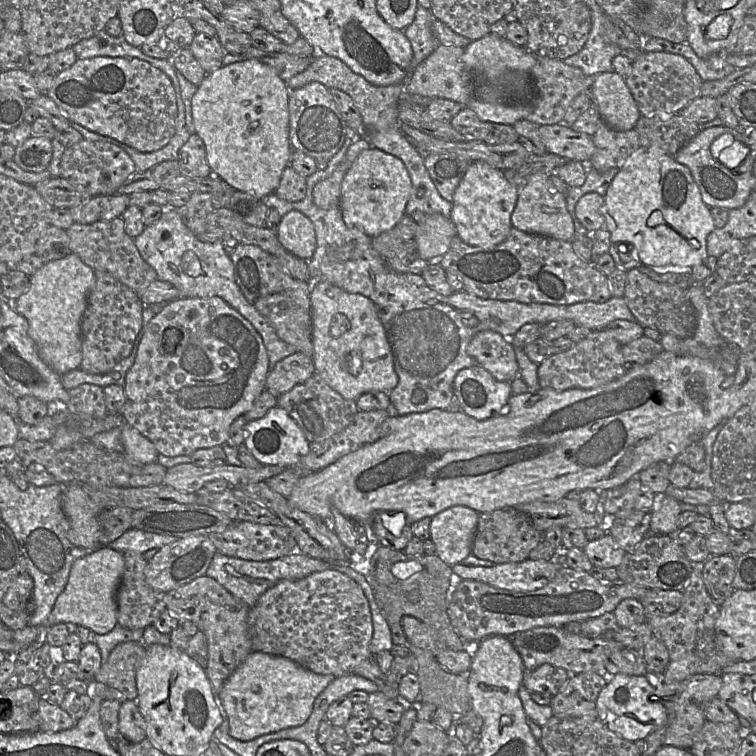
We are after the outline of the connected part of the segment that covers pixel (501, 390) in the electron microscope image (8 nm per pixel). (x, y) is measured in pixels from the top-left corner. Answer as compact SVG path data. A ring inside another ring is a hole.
M479 365L460 370L454 380L454 401L458 408L477 420L500 415L511 395L510 382L496 380Z

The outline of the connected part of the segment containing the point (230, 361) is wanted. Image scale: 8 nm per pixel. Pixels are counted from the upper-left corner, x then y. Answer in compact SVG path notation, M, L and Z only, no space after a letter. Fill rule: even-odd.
M220 297L178 298L162 306L161 310L150 320L146 331L141 337L137 346L134 363L125 375L123 388L126 399L121 415L123 416L125 422L132 425L141 434L147 437L155 445L160 454L167 455L169 457L181 455L191 456L193 452L198 449L222 446L227 442L228 431L231 424L239 416L250 411L261 393L266 389L268 374L269 358L263 339L254 326L236 309L231 307ZM169 328L176 328L181 331L181 341L177 349L172 353L166 352L163 346L164 333Z

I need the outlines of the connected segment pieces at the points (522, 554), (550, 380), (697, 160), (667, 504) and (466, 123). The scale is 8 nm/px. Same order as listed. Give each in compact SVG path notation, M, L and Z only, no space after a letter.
M514 507L479 514L472 553L482 560L489 560L495 564L522 562L544 538L544 532L536 529L530 518Z
M607 330L592 331L588 337L574 344L569 350L555 353L538 365L540 387L556 391L571 388L591 389L616 380L631 366L621 353L621 345Z
M739 124L739 128L731 129L726 126L720 125L715 127L710 127L705 130L699 132L699 134L693 138L689 143L687 143L684 147L682 147L674 156L673 158L680 164L686 166L699 188L701 197L703 202L709 207L721 207L727 210L735 209L742 207L745 202L747 201L750 194L753 192L752 189L752 168L753 168L753 161L752 161L752 154L751 150L749 149L749 154L744 161L734 169L728 169L724 165L722 165L719 161L717 161L712 155L712 143L724 133L730 133L734 136L736 140L742 142L744 145L748 146L748 130L747 128L741 128L742 126Z
M655 494L655 504L652 508L649 534L675 534L678 531L678 519L681 512L678 500L665 494Z
M469 107L462 108L450 122L464 136L464 141L480 141L488 145L519 141L512 125L483 121Z

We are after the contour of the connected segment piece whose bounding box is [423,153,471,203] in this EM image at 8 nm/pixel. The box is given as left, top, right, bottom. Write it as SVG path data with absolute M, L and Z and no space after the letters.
M456 154L424 156L424 164L440 196L452 203L453 195L471 161Z

